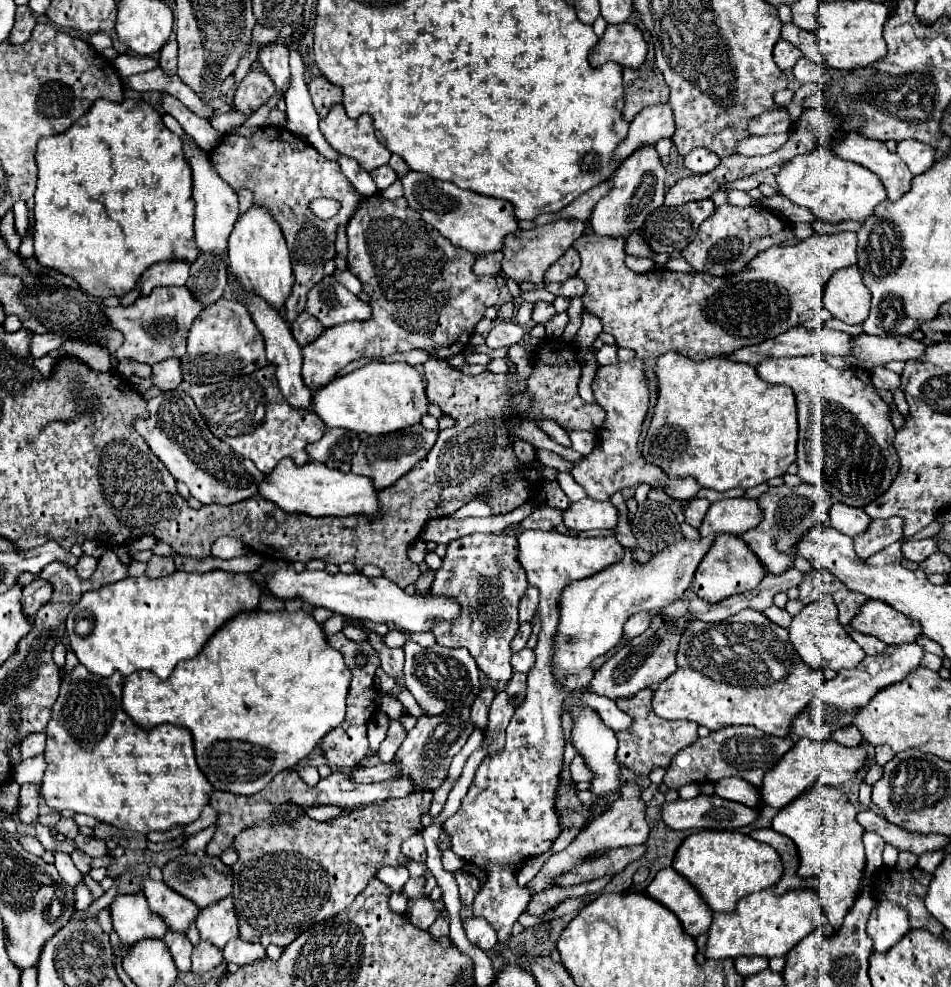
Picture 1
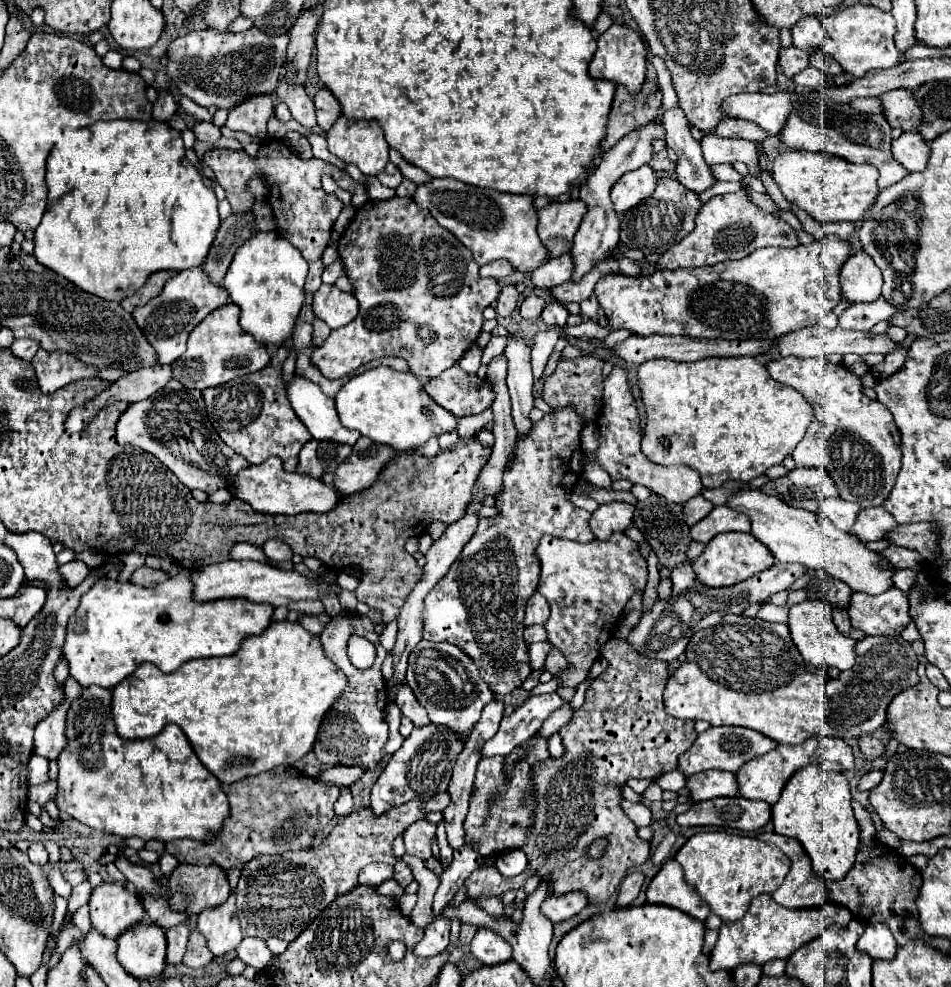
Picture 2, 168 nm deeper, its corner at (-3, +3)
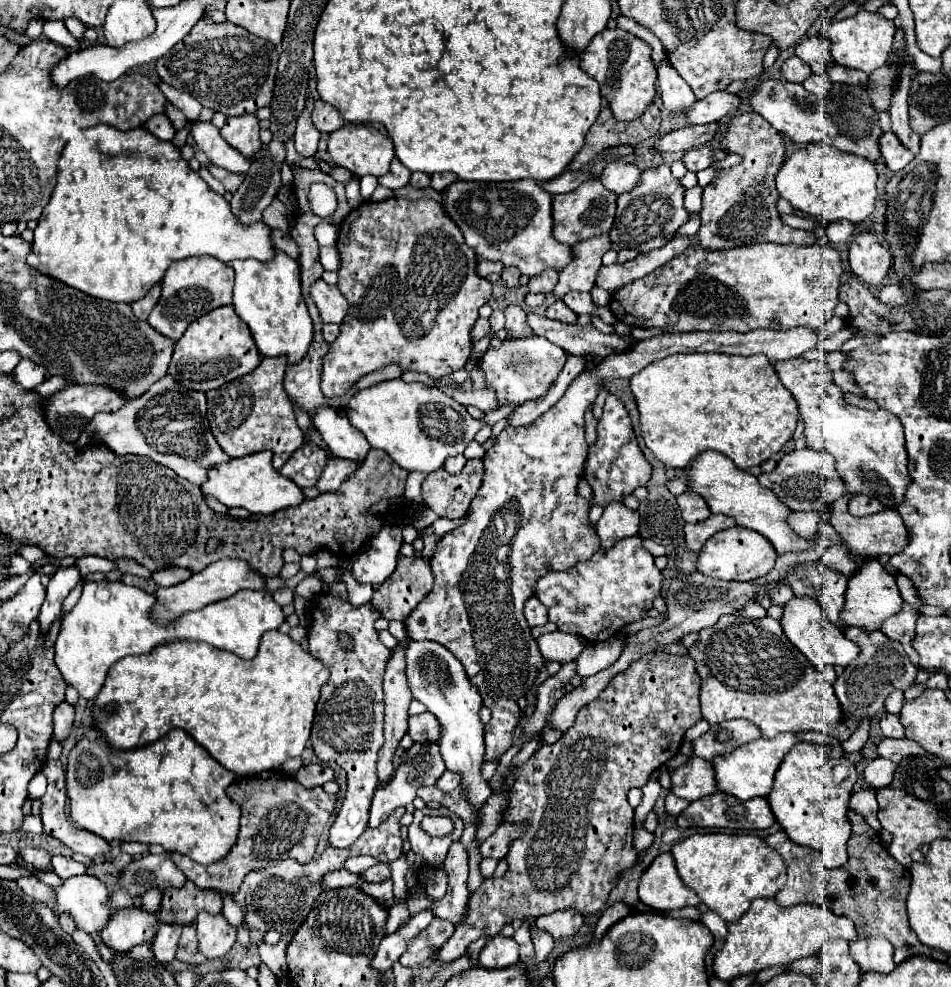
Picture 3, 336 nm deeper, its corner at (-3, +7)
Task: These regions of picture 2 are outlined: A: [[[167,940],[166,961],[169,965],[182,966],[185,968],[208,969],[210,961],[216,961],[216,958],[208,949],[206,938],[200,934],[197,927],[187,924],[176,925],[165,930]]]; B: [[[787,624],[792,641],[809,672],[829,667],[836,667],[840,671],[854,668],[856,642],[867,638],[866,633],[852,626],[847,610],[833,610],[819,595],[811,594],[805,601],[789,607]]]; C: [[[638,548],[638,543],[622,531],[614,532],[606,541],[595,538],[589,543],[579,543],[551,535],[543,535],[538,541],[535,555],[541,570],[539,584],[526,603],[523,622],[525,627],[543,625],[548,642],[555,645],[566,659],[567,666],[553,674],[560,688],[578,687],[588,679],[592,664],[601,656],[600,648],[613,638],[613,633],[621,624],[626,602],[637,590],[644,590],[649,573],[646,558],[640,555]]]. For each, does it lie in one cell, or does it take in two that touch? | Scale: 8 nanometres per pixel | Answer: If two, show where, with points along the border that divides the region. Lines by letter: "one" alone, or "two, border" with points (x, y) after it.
A: two, border (191, 927), (186, 949), (182, 957), (182, 965)
B: two, border (833, 610), (832, 615), (835, 626), (855, 642)
C: two, border (537, 589), (549, 608), (549, 615), (543, 624)

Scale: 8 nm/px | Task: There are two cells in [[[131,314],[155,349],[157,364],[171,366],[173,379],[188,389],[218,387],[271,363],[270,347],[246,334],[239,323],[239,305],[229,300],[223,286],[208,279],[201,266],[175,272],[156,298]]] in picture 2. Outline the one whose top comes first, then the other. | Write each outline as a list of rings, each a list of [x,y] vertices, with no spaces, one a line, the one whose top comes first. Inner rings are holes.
[[[199,267],[175,272],[172,279],[166,281],[162,291],[146,305],[135,307],[131,314],[138,328],[146,336],[148,343],[155,349],[157,364],[171,366],[184,355],[190,333],[209,313],[226,306],[230,302],[228,292],[223,286],[212,283],[206,272]]]
[[[234,302],[218,307],[190,333],[183,356],[174,361],[173,379],[188,389],[206,390],[242,379],[246,374],[260,371],[271,363],[271,349],[255,342],[239,323],[239,305]]]

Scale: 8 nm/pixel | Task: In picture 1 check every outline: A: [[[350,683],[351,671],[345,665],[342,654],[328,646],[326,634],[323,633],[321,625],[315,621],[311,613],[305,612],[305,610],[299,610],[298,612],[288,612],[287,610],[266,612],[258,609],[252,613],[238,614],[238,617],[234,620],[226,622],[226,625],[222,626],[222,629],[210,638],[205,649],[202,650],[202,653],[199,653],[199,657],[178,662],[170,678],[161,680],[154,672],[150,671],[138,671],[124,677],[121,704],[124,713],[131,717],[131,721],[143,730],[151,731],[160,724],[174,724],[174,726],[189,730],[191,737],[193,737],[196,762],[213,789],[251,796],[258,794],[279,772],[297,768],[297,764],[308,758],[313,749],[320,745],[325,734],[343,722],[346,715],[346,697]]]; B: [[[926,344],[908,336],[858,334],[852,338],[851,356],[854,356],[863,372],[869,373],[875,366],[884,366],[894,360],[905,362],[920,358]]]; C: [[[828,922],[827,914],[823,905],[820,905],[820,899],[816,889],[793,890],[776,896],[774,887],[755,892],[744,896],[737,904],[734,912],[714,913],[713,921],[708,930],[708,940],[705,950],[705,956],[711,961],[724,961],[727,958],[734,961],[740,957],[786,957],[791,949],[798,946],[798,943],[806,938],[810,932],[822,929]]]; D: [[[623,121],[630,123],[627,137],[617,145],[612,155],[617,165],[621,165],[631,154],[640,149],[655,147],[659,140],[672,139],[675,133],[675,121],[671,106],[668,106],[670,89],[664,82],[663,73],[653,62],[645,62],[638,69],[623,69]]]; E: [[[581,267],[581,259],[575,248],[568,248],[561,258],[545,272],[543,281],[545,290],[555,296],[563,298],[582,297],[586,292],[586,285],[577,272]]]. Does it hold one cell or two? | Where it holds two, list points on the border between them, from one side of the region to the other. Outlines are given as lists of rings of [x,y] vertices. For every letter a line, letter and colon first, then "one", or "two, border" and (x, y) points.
A: one
B: one
C: one
D: two, border (667, 103), (647, 106), (630, 123)
E: two, border (576, 275), (562, 281), (545, 284)

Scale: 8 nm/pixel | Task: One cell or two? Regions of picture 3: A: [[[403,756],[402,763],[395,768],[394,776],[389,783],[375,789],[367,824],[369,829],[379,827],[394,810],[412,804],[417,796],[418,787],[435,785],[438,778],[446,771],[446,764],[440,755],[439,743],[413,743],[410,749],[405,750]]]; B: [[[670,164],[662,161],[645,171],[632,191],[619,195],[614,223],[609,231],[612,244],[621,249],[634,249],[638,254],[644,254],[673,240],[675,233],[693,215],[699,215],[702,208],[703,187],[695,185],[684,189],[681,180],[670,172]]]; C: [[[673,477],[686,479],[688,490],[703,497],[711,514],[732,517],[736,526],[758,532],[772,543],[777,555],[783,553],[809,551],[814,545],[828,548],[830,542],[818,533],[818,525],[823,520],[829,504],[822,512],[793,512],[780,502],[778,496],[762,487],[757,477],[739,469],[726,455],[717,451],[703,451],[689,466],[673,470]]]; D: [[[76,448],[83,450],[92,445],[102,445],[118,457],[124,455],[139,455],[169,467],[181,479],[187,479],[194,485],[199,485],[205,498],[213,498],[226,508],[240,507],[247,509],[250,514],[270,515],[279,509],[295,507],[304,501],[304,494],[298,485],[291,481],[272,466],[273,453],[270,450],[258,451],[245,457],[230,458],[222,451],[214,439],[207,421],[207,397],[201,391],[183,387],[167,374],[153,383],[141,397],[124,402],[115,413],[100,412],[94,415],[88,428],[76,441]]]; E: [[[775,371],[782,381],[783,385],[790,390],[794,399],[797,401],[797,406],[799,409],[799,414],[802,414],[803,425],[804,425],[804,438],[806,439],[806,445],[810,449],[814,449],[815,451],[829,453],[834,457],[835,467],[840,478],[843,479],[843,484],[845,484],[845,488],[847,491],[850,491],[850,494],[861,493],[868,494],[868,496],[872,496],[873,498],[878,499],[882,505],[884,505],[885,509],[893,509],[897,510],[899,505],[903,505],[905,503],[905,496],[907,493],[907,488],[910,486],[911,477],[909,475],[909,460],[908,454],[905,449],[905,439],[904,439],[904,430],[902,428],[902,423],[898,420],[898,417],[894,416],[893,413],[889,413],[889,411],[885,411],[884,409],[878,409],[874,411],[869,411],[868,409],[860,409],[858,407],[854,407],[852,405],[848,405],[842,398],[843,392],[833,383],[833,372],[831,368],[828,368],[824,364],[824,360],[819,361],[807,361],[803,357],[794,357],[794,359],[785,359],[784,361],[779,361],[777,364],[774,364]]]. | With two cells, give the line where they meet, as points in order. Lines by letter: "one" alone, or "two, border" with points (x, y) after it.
A: one
B: two, border (685, 190), (683, 193), (683, 207), (689, 217)
C: two, border (793, 512), (785, 519), (785, 522), (797, 534), (803, 537), (818, 535)
D: two, border (231, 458), (225, 462), (213, 465), (206, 472), (205, 481), (200, 486)
E: one

